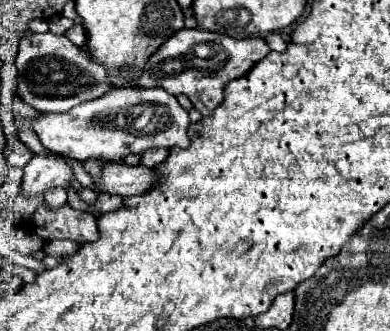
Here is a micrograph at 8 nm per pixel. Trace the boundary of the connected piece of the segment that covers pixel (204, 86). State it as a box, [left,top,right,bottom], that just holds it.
[134,28,270,116]

